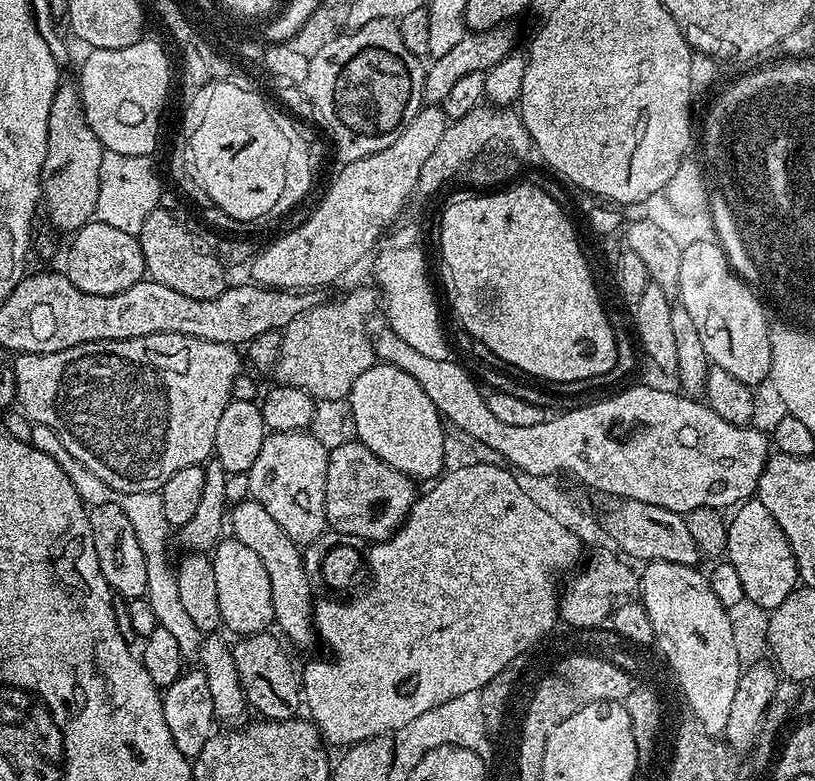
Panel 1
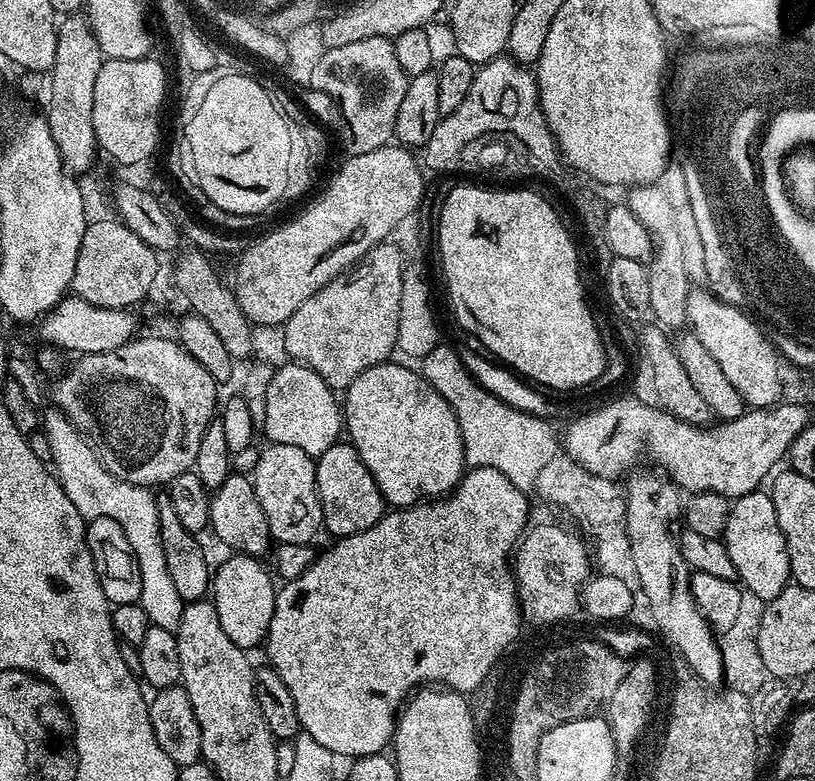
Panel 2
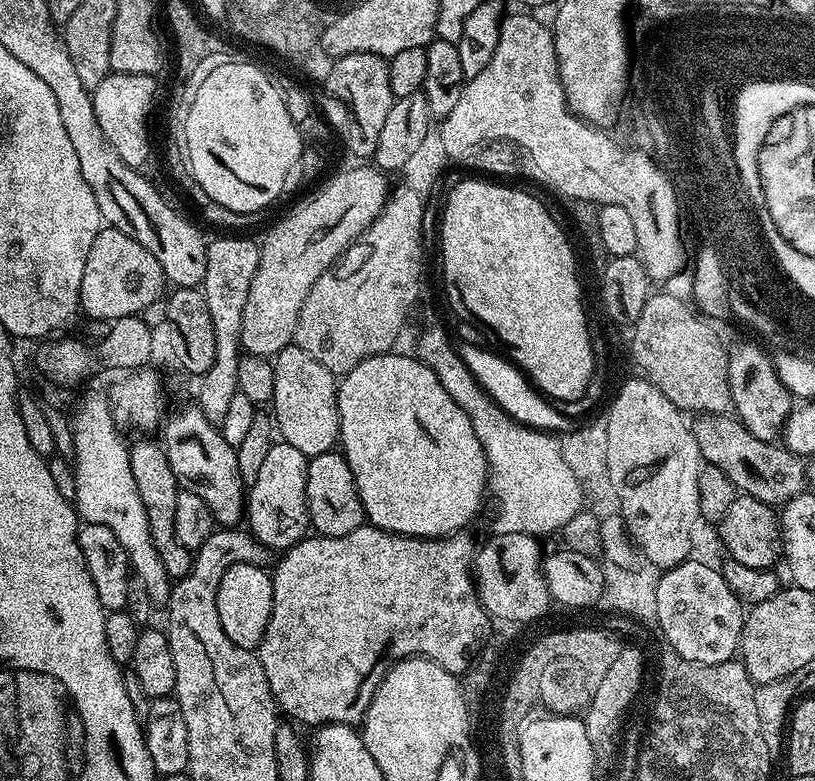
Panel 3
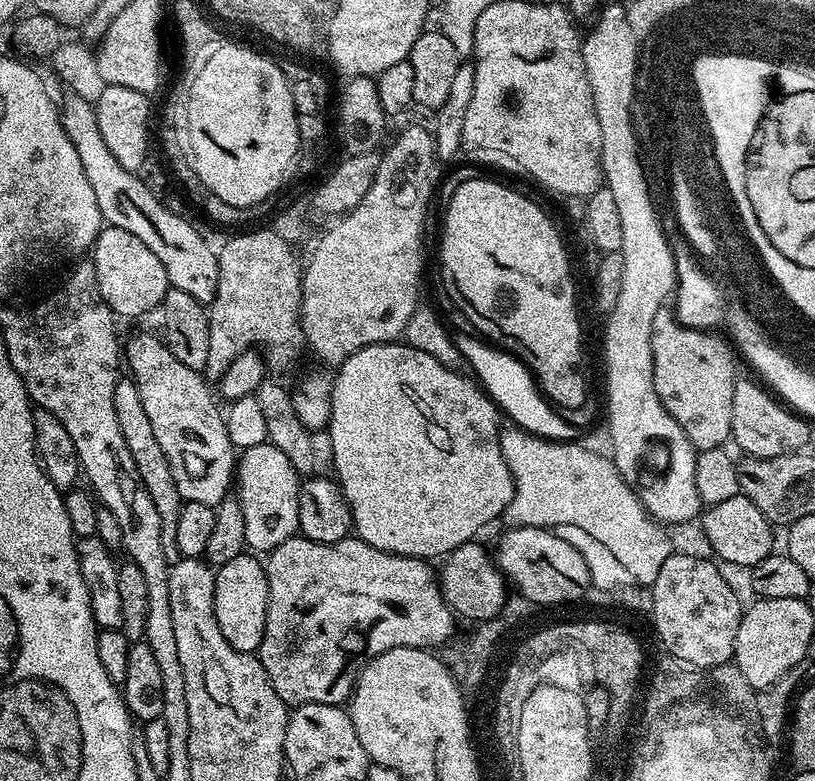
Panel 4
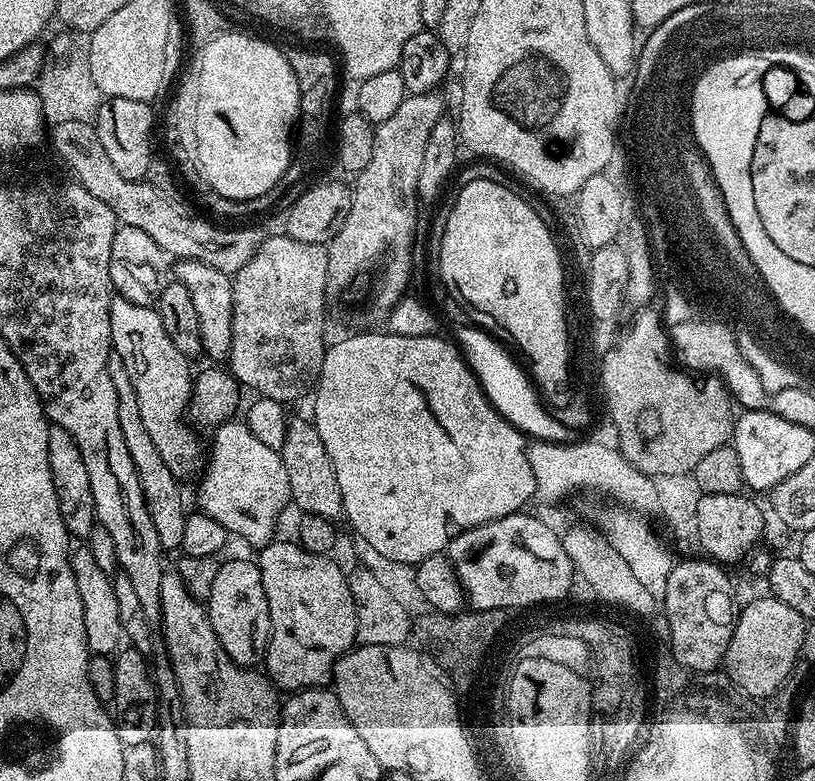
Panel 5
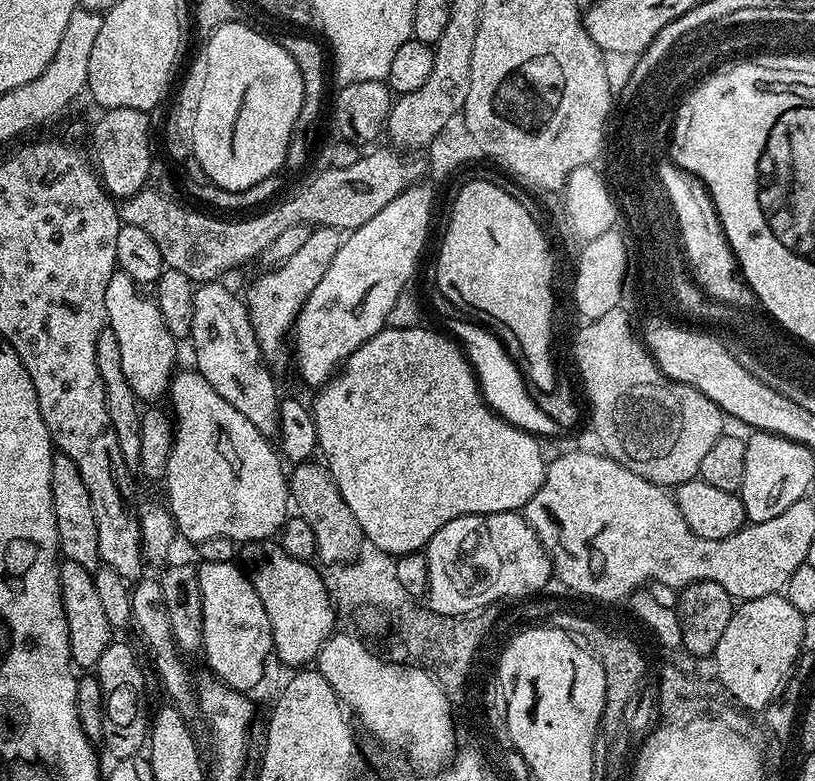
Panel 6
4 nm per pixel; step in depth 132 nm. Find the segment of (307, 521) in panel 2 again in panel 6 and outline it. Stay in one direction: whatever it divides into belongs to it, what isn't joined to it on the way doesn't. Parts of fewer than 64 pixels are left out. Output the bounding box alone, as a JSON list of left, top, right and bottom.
[167,370,290,542]

